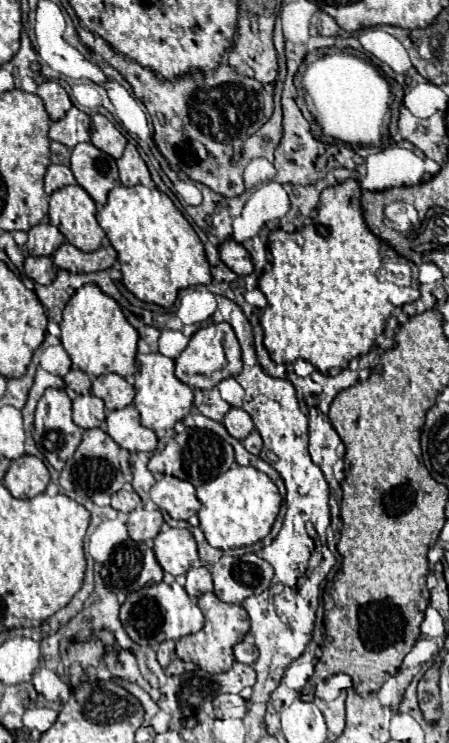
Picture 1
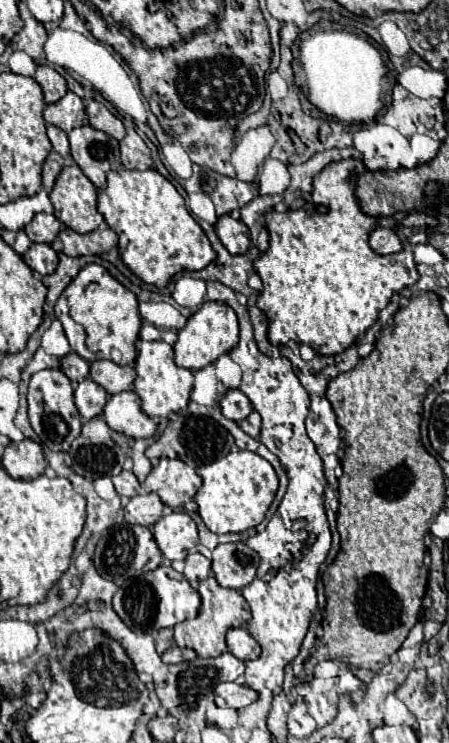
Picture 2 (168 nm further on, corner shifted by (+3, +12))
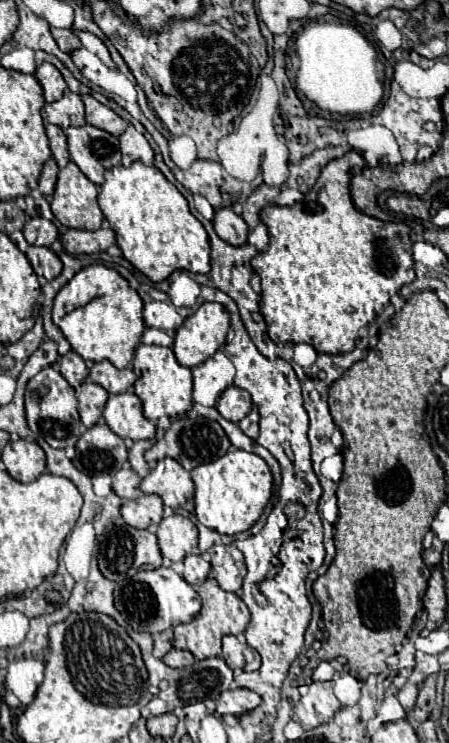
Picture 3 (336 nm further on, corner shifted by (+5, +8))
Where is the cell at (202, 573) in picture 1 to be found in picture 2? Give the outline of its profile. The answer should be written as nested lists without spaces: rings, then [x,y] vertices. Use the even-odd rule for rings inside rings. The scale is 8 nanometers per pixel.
[[[195,552],[195,554],[189,554],[185,558],[185,578],[195,584],[195,582],[201,582],[205,580],[207,576],[211,576],[211,560],[207,560],[203,554]]]

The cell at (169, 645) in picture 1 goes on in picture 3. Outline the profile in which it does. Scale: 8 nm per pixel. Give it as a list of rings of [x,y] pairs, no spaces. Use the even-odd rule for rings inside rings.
[[[167,629],[165,632],[155,634],[155,648],[153,648],[153,656],[155,658],[163,658],[171,648],[173,648],[173,630]]]

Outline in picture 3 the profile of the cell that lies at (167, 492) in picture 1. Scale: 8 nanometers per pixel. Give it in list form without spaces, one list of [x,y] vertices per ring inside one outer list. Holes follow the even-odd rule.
[[[163,458],[141,482],[141,492],[159,494],[165,506],[179,508],[193,498],[193,480],[189,472],[173,458]]]

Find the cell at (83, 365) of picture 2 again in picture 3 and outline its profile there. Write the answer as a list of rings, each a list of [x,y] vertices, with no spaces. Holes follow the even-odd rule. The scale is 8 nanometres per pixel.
[[[69,350],[65,356],[59,356],[57,358],[57,366],[59,366],[59,372],[65,376],[65,380],[73,388],[77,388],[89,374],[89,368],[87,368],[85,360],[73,350]]]

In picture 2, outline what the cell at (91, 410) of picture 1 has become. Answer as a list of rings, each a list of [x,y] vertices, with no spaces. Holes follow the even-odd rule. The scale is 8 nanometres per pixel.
[[[85,378],[83,382],[77,384],[75,406],[85,420],[91,420],[91,418],[99,416],[105,408],[105,402],[107,402],[107,392],[99,384],[95,384],[93,380]]]

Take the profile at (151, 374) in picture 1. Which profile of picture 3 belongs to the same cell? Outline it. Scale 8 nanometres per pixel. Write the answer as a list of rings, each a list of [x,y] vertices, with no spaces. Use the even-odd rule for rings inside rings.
[[[139,344],[137,352],[135,352],[135,360],[133,360],[133,372],[137,374],[135,394],[143,402],[145,418],[149,418],[149,420],[159,420],[161,416],[181,418],[191,410],[191,406],[193,406],[191,370],[177,362],[171,348]]]

